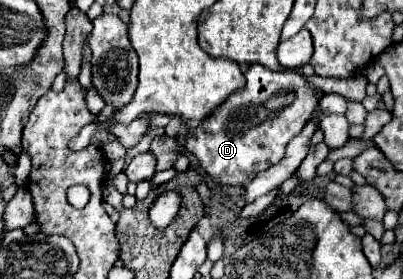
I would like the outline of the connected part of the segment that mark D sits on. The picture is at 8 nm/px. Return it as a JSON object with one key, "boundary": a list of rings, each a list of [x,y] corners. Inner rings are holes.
{"boundary":[[[251,65],[245,79],[247,85],[241,97],[239,93],[231,95],[217,113],[209,115],[187,135],[187,151],[199,159],[199,165],[217,185],[243,187],[257,173],[275,165],[283,157],[287,143],[305,127],[317,99],[323,97],[321,91],[305,83],[299,71],[269,71],[267,67]]]}

